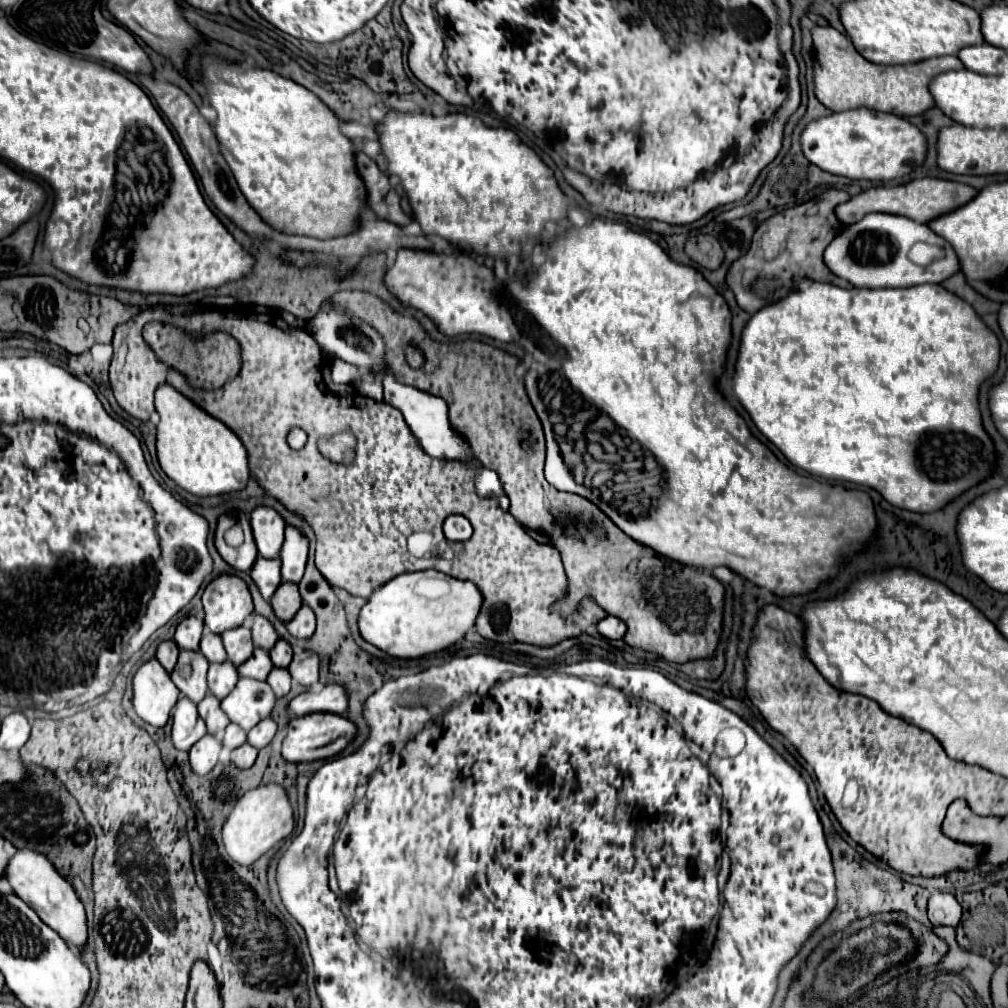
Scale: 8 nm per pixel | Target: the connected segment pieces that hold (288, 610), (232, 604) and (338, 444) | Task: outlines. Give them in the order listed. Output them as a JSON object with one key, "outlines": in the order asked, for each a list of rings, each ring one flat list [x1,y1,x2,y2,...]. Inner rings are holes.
{"outlines":[[[282,583,274,597,272,597,272,609,276,613,276,617,282,621,282,623,288,623,292,621,292,617,296,615,296,611,300,609,302,605,302,597,298,593,298,585,294,583]],[[230,575,216,577,204,589,202,605,206,613,204,625,216,635,240,627,244,619,254,611,246,583]],[[348,431,336,433,332,437,320,439,318,449,320,449,320,453,324,453,324,457,328,457,334,463,352,465,354,451,356,451,356,437,352,433,348,433]]]}

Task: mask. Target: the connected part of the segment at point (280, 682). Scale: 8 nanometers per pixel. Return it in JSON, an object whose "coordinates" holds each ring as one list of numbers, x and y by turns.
{"coordinates":[[272,669,272,673,268,675,266,681,272,687,272,691,276,693,276,697,284,697,290,691,290,673,288,673,288,669]]}

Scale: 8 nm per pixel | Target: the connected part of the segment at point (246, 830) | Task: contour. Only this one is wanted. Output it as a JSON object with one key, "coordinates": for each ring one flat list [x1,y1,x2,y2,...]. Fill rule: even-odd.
{"coordinates":[[264,785,248,791,238,799,232,813,228,815,222,829,222,843,228,857,244,867,250,867,256,859,260,859,268,849,272,849,278,841,290,835,294,829,294,815,288,803,286,791,280,785]]}

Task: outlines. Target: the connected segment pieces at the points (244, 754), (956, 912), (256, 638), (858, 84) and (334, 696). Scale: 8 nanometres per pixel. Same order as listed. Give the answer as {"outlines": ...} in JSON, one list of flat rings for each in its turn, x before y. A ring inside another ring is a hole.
{"outlines":[[[246,743,246,745,242,745,242,747,238,747,238,749,232,751,232,761,236,765,240,765,240,769,248,769,248,767,254,765,256,755,258,755,258,751]],[[934,891,930,895,930,899,928,899,928,919,934,927,936,925,956,927,958,921,960,921,960,915,962,915,962,909,960,909,954,895,940,893,940,891]],[[256,615,252,623,252,641,254,641,254,647,260,647,264,651,270,651,278,641,274,627,260,615]],[[814,27,812,43,816,51,814,65,814,95,830,111,844,111,854,107,868,107,874,111,888,111,894,115,910,117,920,115,926,109,934,107,934,99,928,91,928,81,948,69,962,69,958,57,934,57,920,63,906,65,878,65,864,59,848,37,832,27]],[[326,685,318,693,306,691,294,697,288,705,290,717,304,717,310,713,346,713,346,691,342,685]]]}

